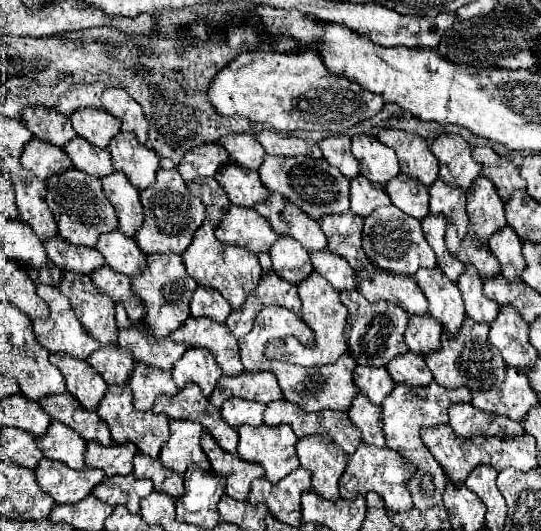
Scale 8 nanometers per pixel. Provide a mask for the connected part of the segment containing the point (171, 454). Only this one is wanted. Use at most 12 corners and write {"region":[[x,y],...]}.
{"region":[[172,419],[158,457],[180,475],[212,467],[200,447],[200,423]]}

